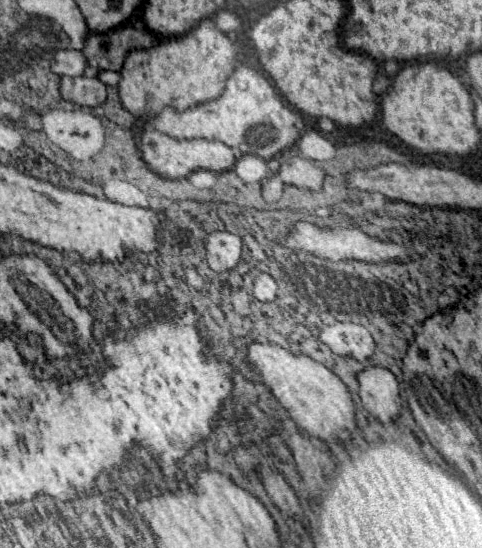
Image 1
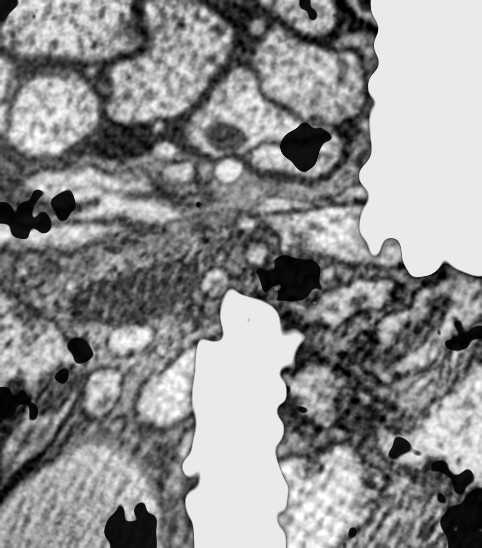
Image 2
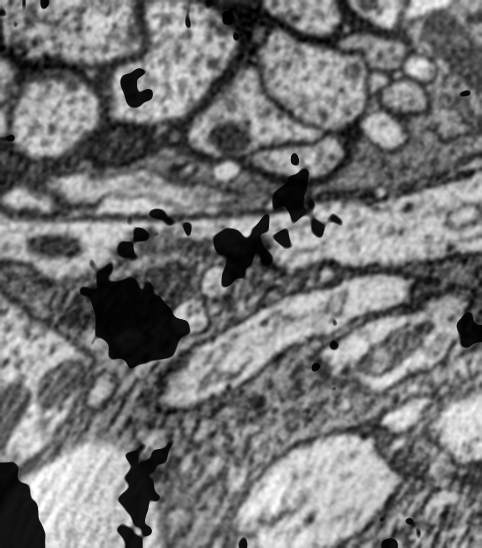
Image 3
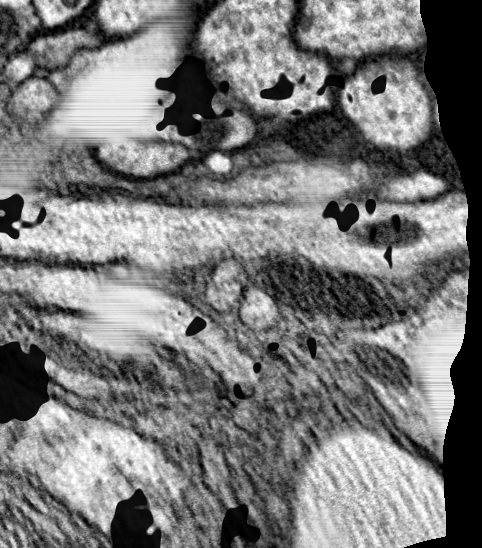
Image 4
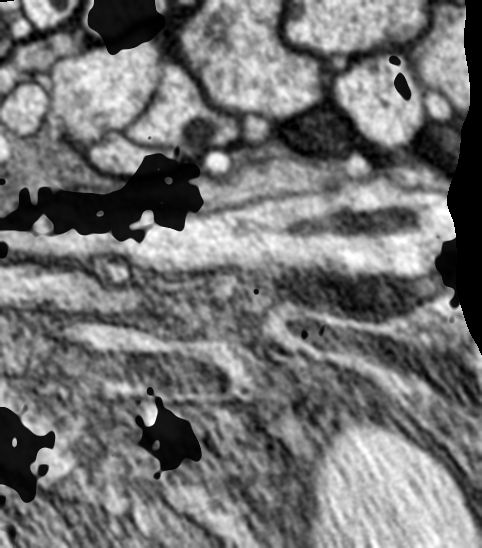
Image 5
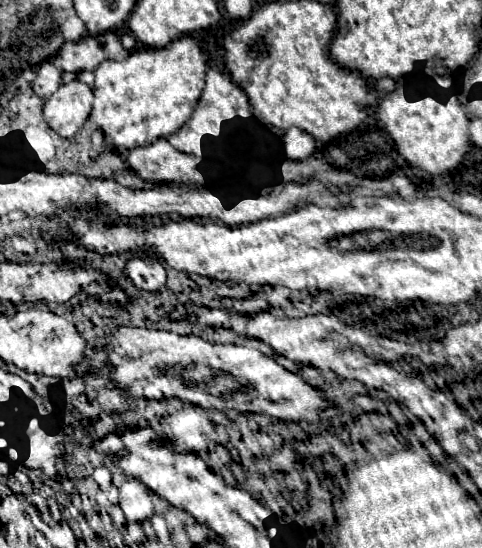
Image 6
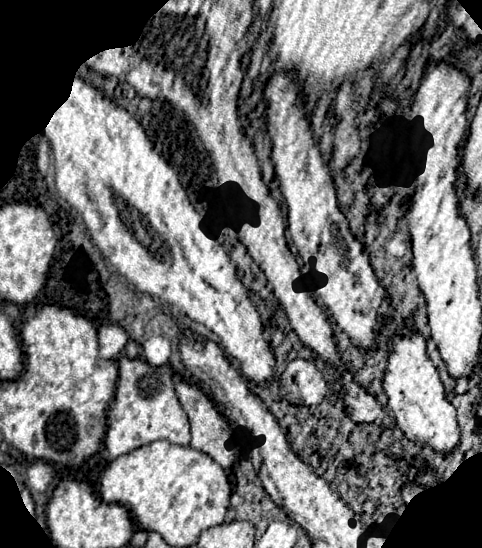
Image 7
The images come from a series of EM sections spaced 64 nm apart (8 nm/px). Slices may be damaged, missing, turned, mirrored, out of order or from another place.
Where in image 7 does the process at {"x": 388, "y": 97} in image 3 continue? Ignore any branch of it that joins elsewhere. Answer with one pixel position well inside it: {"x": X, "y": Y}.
{"x": 230, "y": 541}

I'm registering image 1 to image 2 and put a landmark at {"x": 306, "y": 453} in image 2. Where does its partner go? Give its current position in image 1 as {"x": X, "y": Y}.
{"x": 175, "y": 453}

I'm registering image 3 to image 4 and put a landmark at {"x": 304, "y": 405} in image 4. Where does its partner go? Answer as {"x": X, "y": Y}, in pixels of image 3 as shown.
{"x": 145, "y": 415}

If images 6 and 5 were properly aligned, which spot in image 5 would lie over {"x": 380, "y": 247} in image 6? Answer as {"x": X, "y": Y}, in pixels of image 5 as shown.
{"x": 343, "y": 228}

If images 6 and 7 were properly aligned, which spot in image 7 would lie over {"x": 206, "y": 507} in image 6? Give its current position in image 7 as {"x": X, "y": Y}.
{"x": 448, "y": 183}

